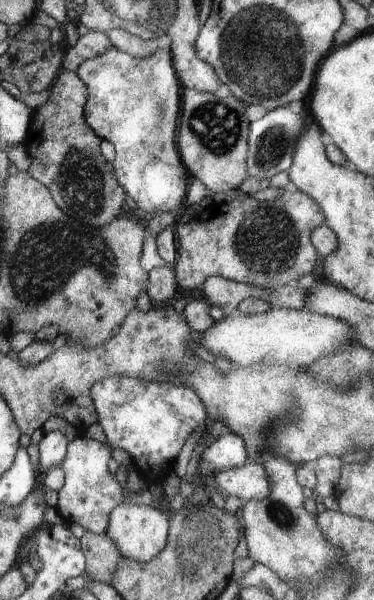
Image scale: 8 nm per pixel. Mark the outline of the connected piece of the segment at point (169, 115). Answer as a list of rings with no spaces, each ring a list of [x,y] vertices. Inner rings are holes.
[[[109,48],[105,54],[93,60],[85,60],[77,76],[85,82],[87,86],[87,106],[83,108],[87,124],[95,130],[95,134],[107,142],[113,144],[115,148],[115,158],[111,164],[115,164],[115,176],[119,178],[119,184],[123,186],[123,192],[137,204],[139,214],[169,214],[177,212],[179,204],[185,194],[187,186],[187,172],[181,156],[177,156],[179,150],[175,150],[177,144],[177,132],[175,132],[175,122],[179,114],[179,78],[175,68],[171,68],[173,58],[169,58],[167,50],[161,50],[153,54],[151,58],[139,60],[135,58],[129,50],[121,52],[117,48]]]

